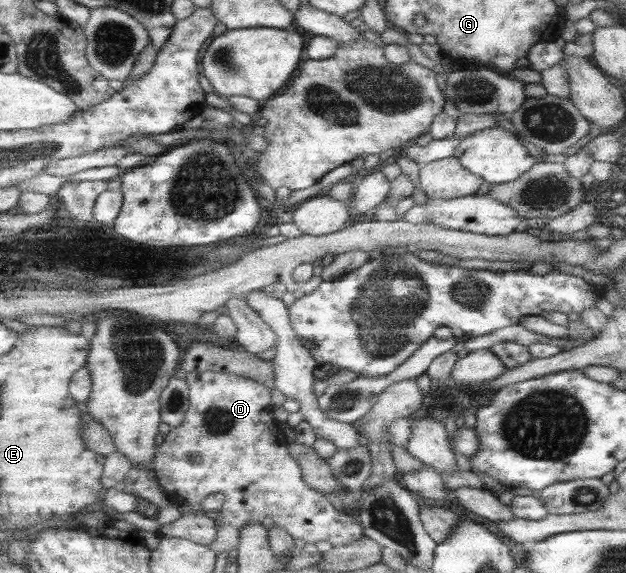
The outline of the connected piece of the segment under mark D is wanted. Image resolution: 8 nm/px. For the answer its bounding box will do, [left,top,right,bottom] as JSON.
[152,372,364,554]

